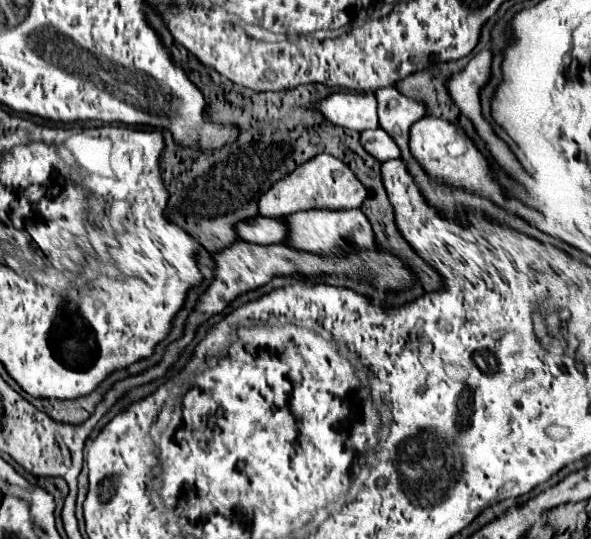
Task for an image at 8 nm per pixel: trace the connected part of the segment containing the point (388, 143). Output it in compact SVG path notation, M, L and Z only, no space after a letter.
M384 129L362 131L362 133L360 133L360 139L362 139L364 149L368 149L368 153L372 153L372 157L376 157L376 159L382 161L382 163L400 157L398 145L394 143L394 139L392 139Z

